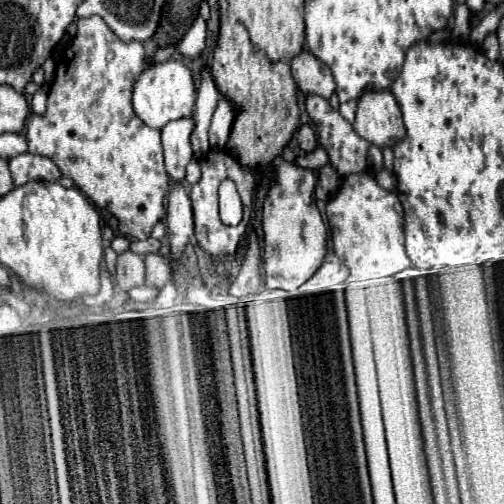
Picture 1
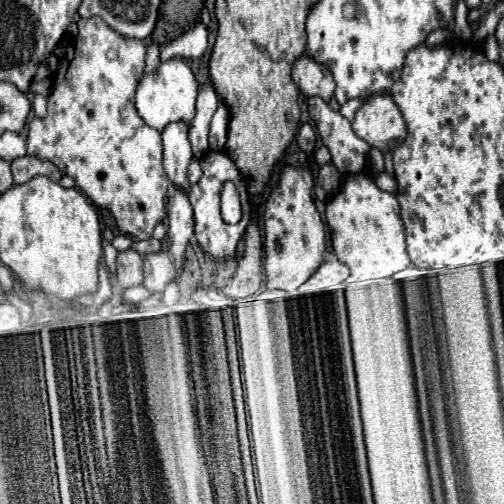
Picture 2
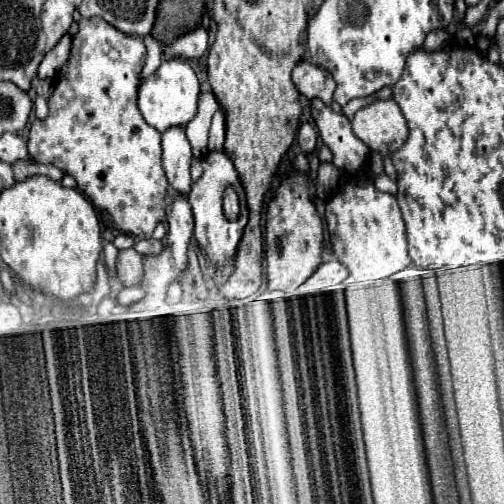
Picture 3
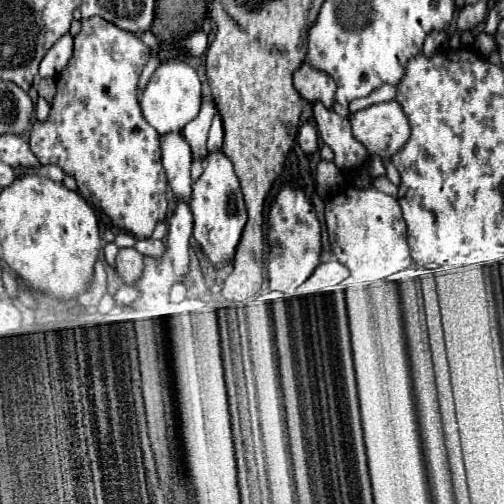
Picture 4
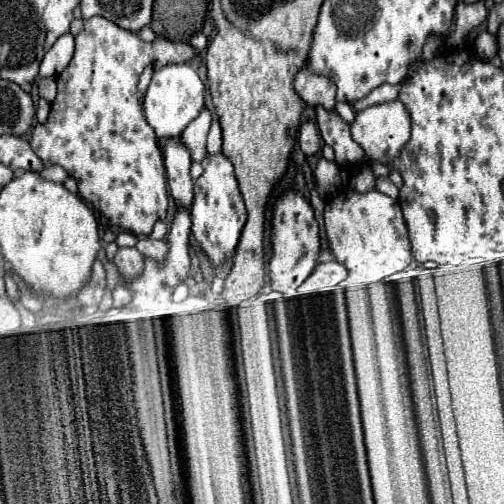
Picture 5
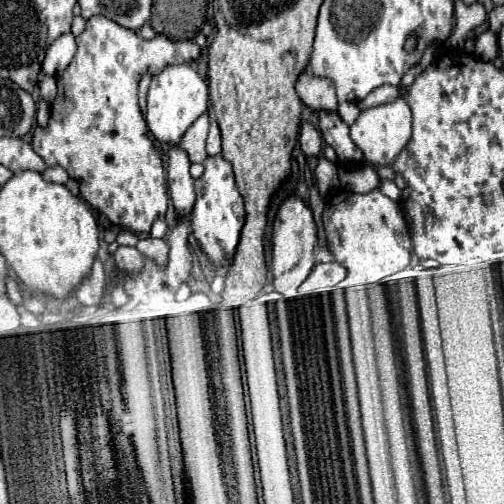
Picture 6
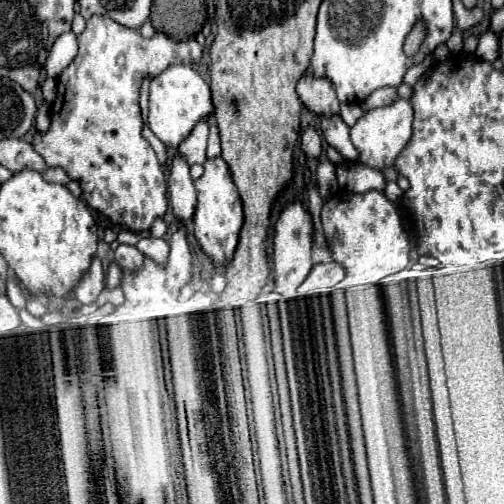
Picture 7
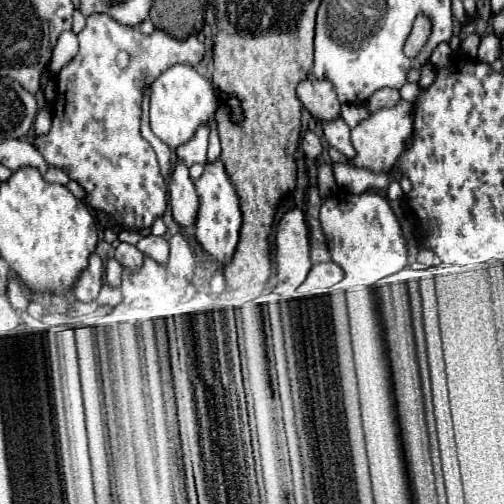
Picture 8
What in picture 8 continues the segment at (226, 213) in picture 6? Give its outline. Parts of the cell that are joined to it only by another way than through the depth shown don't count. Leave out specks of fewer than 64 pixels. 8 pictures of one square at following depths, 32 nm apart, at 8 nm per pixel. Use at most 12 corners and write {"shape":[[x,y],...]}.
{"shape":[[222,160],[194,180],[196,240],[228,264],[242,226]]}

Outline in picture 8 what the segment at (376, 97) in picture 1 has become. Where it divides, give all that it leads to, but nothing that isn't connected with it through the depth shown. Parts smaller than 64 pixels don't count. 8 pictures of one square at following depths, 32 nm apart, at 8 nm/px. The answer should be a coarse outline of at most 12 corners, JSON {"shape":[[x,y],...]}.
{"shape":[[400,100],[352,128],[356,158],[332,162],[374,172],[396,164],[412,136],[414,106]]}

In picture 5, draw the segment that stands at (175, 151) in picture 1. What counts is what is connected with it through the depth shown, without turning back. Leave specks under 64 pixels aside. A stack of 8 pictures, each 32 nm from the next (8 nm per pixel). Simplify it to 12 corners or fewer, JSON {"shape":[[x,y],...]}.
{"shape":[[180,138],[160,140],[176,204],[192,204],[190,152]]}

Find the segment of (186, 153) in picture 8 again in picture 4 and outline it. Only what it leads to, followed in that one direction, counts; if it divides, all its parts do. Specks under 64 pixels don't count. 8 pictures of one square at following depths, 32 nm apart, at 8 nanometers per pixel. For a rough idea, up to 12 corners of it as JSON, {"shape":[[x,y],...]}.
{"shape":[[202,100],[198,116],[188,122],[184,136],[192,156],[208,154],[206,140],[216,104]]}

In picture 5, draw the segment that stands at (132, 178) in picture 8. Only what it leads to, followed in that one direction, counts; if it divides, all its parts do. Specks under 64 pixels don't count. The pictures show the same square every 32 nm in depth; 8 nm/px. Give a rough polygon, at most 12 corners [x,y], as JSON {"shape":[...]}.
{"shape":[[84,20],[30,146],[114,226],[168,208],[138,78],[196,52]]}

